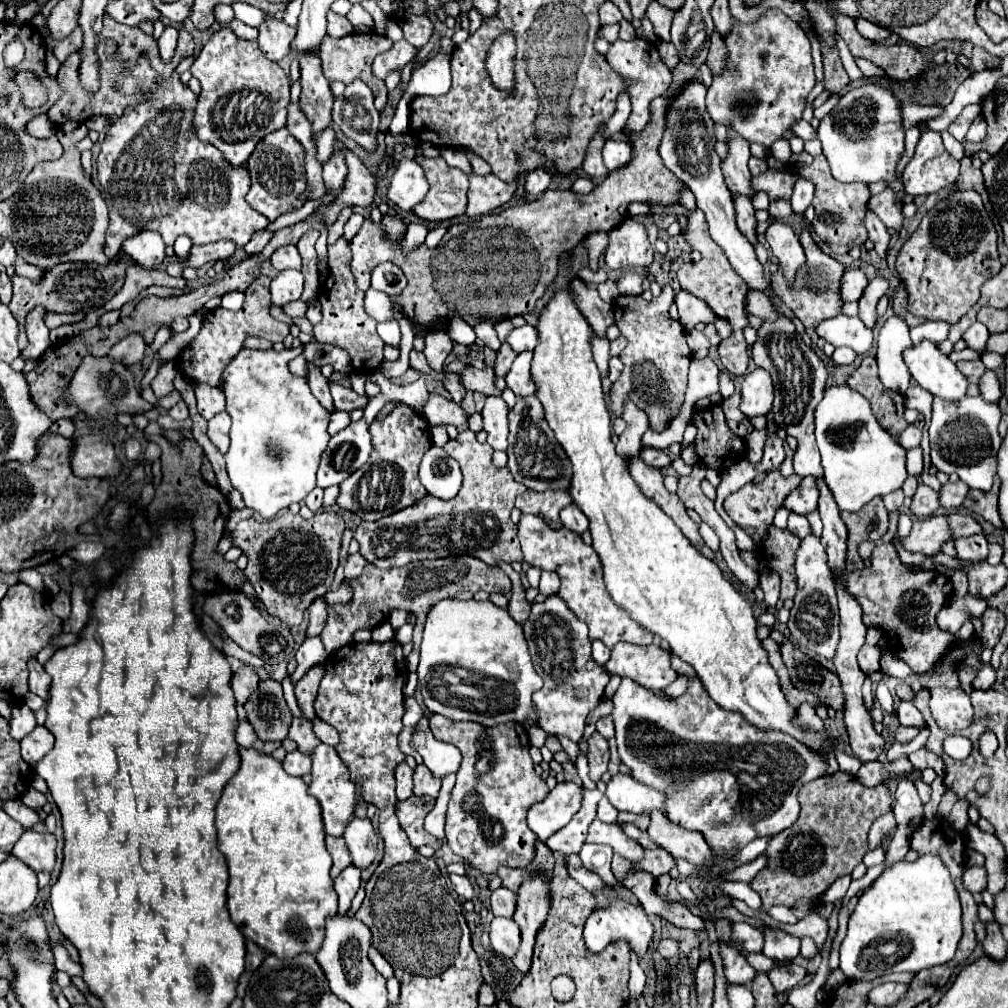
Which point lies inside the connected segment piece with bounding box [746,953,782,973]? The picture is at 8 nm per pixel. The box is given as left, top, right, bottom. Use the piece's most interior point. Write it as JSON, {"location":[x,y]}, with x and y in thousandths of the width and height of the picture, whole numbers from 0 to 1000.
{"location":[751,952]}

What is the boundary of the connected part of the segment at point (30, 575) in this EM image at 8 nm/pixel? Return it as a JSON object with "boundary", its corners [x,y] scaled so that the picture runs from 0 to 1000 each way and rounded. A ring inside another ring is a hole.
{"boundary":[[[27,564],[19,567],[20,576],[32,582],[34,586],[38,588],[44,588],[45,580],[43,572],[38,568],[36,564]]]}

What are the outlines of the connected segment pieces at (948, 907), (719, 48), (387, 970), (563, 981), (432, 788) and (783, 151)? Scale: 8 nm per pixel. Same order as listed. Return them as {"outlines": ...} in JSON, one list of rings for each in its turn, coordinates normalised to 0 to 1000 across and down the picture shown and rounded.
{"outlines":[[[[929,848],[911,850],[909,856],[889,856],[879,862],[851,892],[837,934],[833,936],[833,963],[841,973],[865,973],[873,965],[911,965],[927,957],[937,957],[948,945],[954,930],[952,894],[942,872],[942,864]]],[[[710,30],[704,36],[704,53],[702,53],[702,61],[700,63],[706,68],[706,74],[712,74],[718,68],[718,64],[720,64],[718,41]]],[[[367,939],[367,945],[365,945],[365,949],[367,949],[367,953],[371,955],[371,959],[375,961],[375,965],[381,969],[381,971],[387,971],[387,969],[391,969],[391,963],[389,963],[389,959],[387,959],[387,955],[371,941],[371,939]]],[[[552,969],[548,973],[548,985],[554,993],[563,993],[569,987],[569,973],[565,969]]],[[[415,759],[411,765],[411,789],[427,789],[427,791],[435,791],[438,773],[433,773],[431,769],[427,769],[427,765],[421,759]]],[[[772,138],[768,144],[766,144],[766,156],[768,158],[772,158],[772,160],[776,160],[776,162],[782,162],[784,160],[784,154],[786,154],[786,150],[784,150],[784,142],[780,140],[780,138]]]]}

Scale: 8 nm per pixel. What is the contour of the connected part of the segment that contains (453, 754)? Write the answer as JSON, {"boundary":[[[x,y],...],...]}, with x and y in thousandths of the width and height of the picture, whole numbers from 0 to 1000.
{"boundary":[[[419,711],[413,717],[413,727],[409,727],[409,741],[419,749],[421,759],[433,769],[440,771],[446,767],[452,767],[456,761],[458,750],[450,739],[435,735],[427,727],[425,711]]]}

